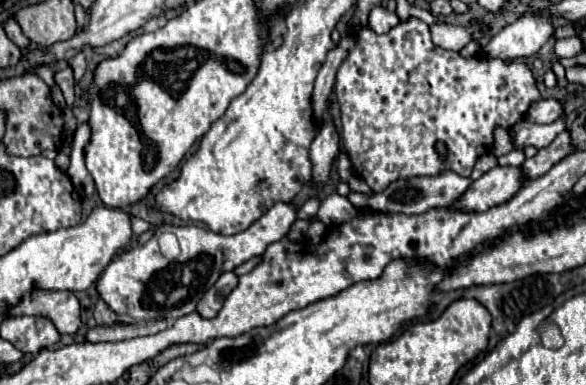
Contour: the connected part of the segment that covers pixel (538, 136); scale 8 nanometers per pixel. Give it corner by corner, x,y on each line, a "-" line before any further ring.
558,118
556,122
550,122
548,126
540,126
540,124
522,120
514,126
514,132
516,132
514,142
520,148
532,144
534,148
540,150
540,148
548,146
548,142
552,142
552,138
556,138
556,134
560,134
564,130
566,130
566,120
564,118

